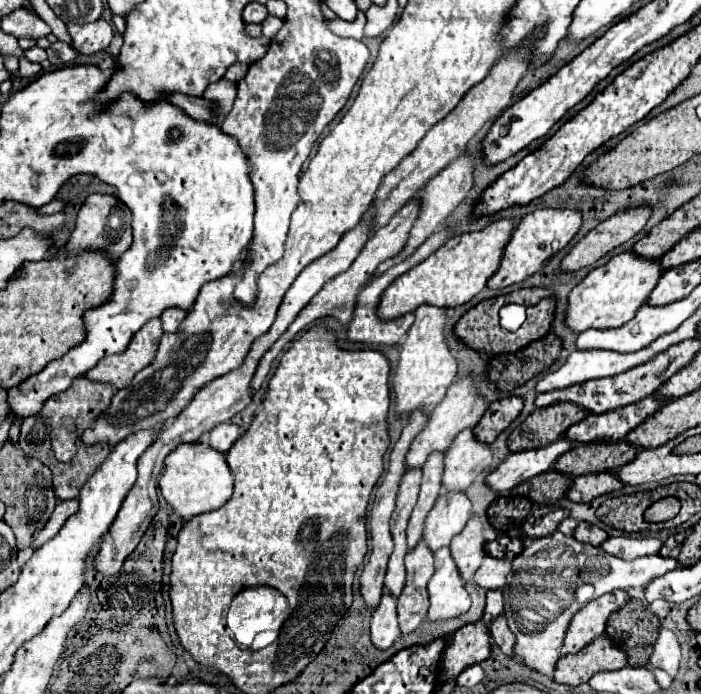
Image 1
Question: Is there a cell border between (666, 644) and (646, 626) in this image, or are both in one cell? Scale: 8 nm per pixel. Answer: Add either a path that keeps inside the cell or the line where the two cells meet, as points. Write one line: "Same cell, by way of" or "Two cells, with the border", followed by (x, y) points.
Two cells, with the border (649, 663), (650, 656), (652, 655), (653, 647), (656, 643), (657, 635), (659, 634), (660, 628)

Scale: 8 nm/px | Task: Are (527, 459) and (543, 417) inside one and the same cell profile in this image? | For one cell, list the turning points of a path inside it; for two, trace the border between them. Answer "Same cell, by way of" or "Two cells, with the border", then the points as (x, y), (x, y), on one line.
Two cells, with the border (512, 452), (521, 452), (522, 450), (531, 450), (541, 448), (544, 446), (549, 446), (552, 442), (555, 442), (556, 440), (565, 437)

